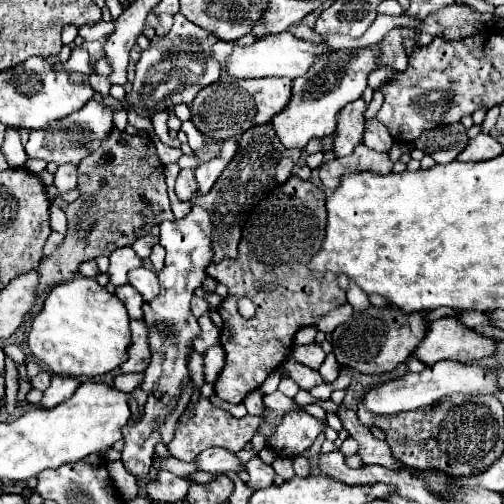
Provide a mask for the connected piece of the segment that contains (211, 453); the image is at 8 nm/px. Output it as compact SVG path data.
M208 448L198 458L196 464L200 470L206 472L240 472L242 462L236 458L236 454L224 450L224 448Z

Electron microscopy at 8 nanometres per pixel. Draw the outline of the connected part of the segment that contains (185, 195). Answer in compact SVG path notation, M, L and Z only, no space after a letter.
M180 170L178 178L176 178L176 196L182 202L188 202L188 200L192 200L192 194L196 194L194 170Z

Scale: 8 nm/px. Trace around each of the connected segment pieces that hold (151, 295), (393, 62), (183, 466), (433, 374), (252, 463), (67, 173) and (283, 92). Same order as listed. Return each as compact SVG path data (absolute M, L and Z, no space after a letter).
M138 268L138 270L130 270L128 272L128 280L130 284L144 296L144 300L154 300L160 292L160 286L158 286L158 276L148 270L148 268Z
M400 28L390 30L380 42L384 42L384 66L390 66L396 72L404 72L408 66L408 54L404 54L404 34L400 34Z
M154 458L152 466L156 470L168 470L176 476L190 476L196 472L196 464L194 462L180 462L176 458Z
M444 360L444 362L436 362L434 366L428 366L422 374L410 372L402 378L388 380L382 386L372 388L368 392L368 396L364 398L364 404L374 414L398 414L404 410L418 410L422 406L432 406L440 398L454 394L454 392L496 394L496 392L500 392L500 386L496 386L496 374L492 374L492 370L488 370L484 366L470 366L470 364L462 364L462 362L454 362L454 360Z
M258 454L246 462L246 472L250 474L250 480L248 480L246 484L248 484L252 490L260 490L260 488L272 486L272 480L274 480L274 476L276 476L274 470L272 470L272 466L266 464L266 462L262 462Z
M64 164L54 174L54 186L60 192L68 192L76 188L76 168L72 164Z
M222 76L216 84L206 86L190 104L190 122L202 132L202 136L210 136L214 140L238 138L250 126L266 124L274 114L284 110L290 102L292 82L288 78L260 78L260 80L240 80Z

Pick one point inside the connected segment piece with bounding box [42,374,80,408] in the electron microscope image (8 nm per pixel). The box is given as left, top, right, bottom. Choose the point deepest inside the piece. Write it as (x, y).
(61, 387)

